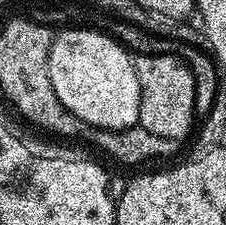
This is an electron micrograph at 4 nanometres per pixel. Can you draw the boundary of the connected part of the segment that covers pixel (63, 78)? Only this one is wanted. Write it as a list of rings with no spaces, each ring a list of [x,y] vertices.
[[[71,26],[55,35],[48,54],[48,74],[52,78],[52,90],[56,90],[56,98],[60,98],[60,102],[68,106],[68,110],[72,110],[76,118],[92,126],[113,132],[135,127],[140,120],[140,82],[131,53],[105,31],[93,32],[86,27]]]

